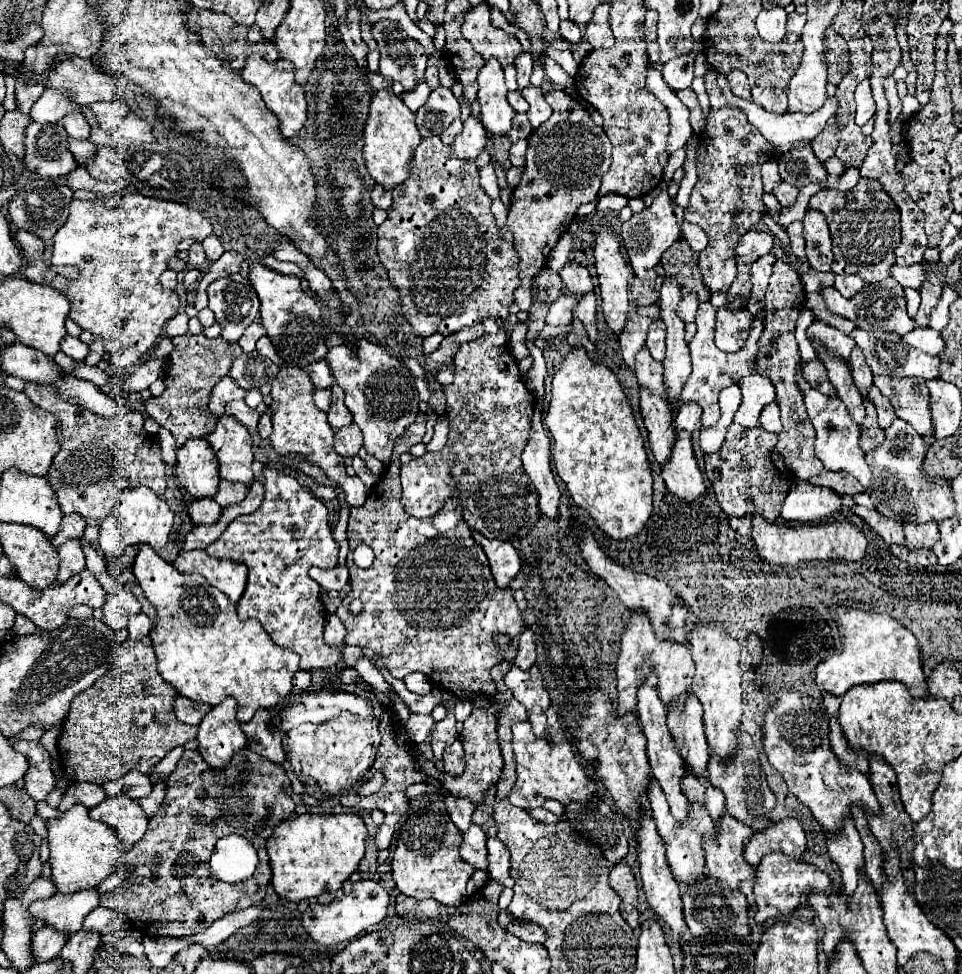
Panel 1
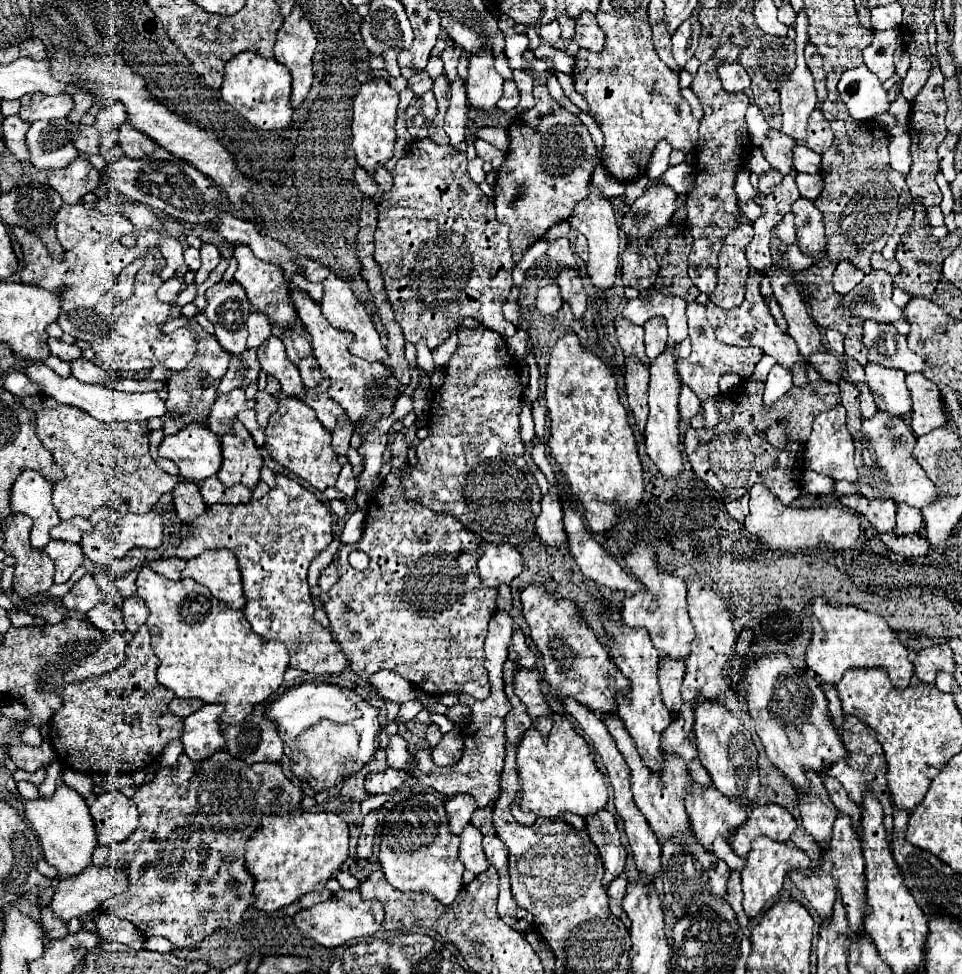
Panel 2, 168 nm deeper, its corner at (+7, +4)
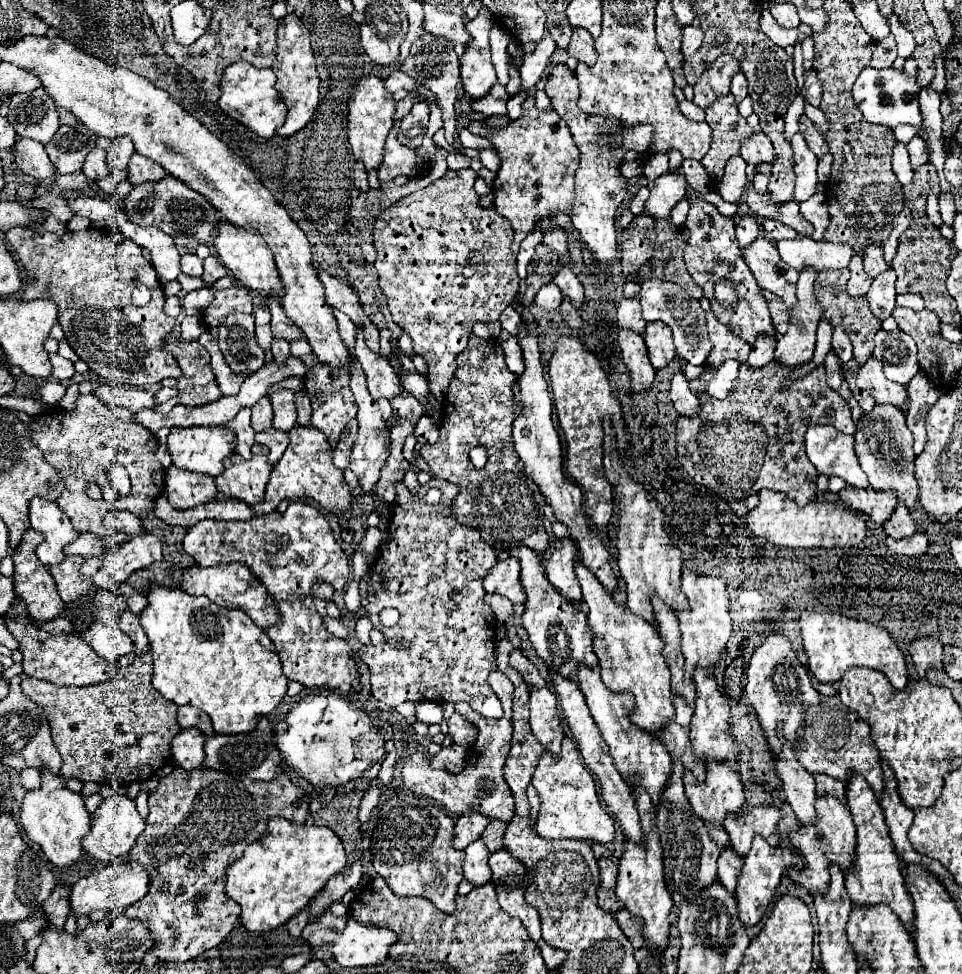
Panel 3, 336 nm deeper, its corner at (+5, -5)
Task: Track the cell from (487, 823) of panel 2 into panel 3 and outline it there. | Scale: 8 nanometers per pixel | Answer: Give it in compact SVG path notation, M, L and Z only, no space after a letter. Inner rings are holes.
M492 820L492 822L488 824L488 828L486 828L484 836L482 836L482 842L488 846L490 852L498 852L498 850L504 848L502 838L504 838L506 828L508 828L508 824L504 824L504 822L500 822L500 820Z

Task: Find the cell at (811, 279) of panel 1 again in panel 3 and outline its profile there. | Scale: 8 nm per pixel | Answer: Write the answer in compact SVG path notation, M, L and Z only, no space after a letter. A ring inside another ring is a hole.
M842 268L842 270L828 270L828 272L820 272L818 280L816 280L816 294L818 294L818 302L824 308L824 318L830 320L832 326L842 326L852 344L854 344L854 360L858 364L864 364L874 350L874 334L880 330L880 320L870 312L866 298L854 298L846 292L846 284L850 278L850 270Z

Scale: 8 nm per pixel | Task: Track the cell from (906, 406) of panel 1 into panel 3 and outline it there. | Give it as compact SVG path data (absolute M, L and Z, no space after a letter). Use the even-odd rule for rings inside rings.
M870 358L866 364L860 366L856 376L856 386L870 392L878 404L894 404L902 406L906 402L906 388L898 382L892 382L882 372L882 362Z

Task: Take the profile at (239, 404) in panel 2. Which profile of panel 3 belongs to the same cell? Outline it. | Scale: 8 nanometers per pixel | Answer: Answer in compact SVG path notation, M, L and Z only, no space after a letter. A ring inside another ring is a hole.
M242 408L234 420L230 420L226 424L226 428L232 428L234 434L236 434L236 452L242 456L242 458L250 458L252 456L252 444L256 442L254 440L254 430L250 426L250 408Z

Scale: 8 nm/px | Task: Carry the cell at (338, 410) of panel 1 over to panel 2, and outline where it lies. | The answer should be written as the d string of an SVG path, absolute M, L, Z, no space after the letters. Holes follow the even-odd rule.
M324 379L316 389L312 389L312 391L306 393L304 403L310 405L310 407L316 411L320 423L322 423L328 431L332 431L334 425L336 425L336 419L344 413L344 409L328 395L328 389L330 389L330 381Z

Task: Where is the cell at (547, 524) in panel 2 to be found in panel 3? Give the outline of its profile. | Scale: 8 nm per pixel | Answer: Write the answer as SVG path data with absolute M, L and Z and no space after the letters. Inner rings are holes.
M556 538L556 552L546 562L546 574L548 574L548 580L552 582L552 586L558 592L562 592L562 596L566 596L572 602L582 602L580 584L574 574L576 558L578 558L576 544L572 540Z

